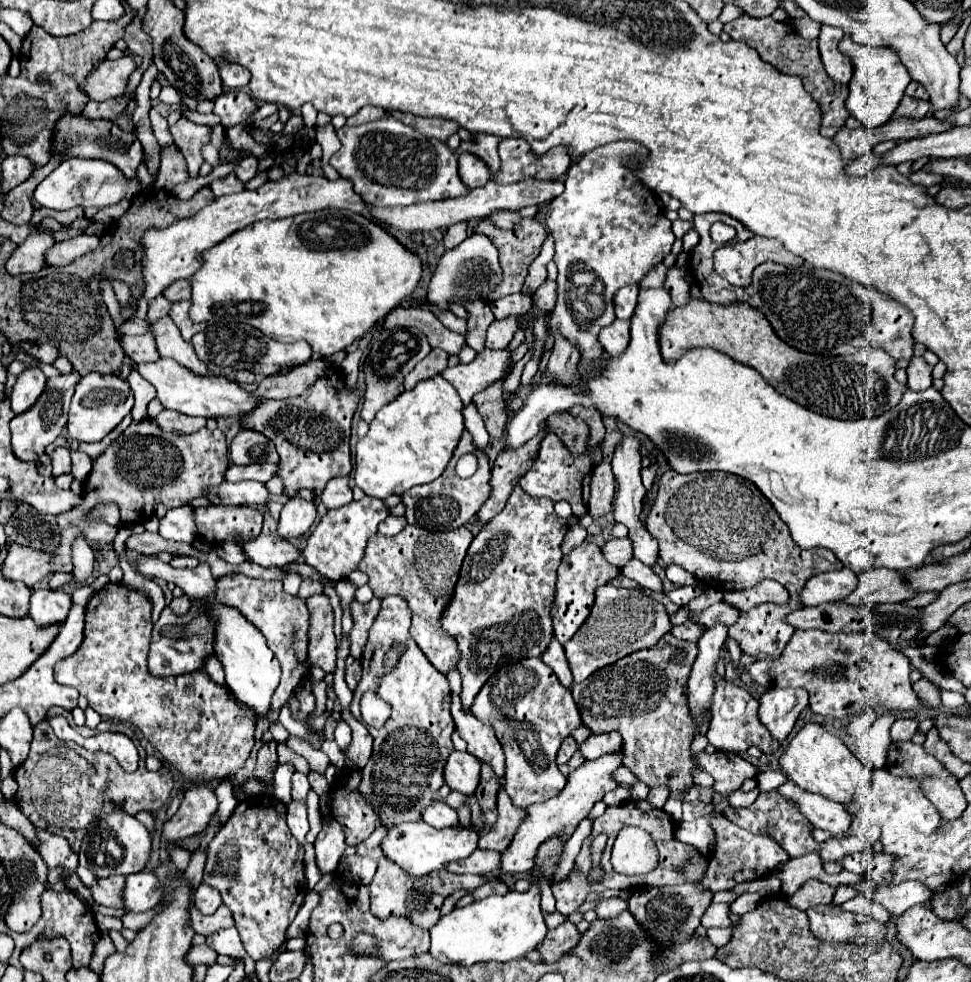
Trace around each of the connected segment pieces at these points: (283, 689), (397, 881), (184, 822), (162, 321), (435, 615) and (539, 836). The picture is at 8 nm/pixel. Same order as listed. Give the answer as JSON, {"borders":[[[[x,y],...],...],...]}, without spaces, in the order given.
{"borders":[[[[230,573],[230,575],[216,579],[214,599],[220,605],[236,607],[270,641],[268,645],[270,645],[272,653],[278,657],[282,669],[280,683],[274,692],[270,708],[272,712],[280,710],[296,687],[302,685],[304,677],[310,671],[310,661],[308,661],[310,611],[306,607],[306,601],[300,597],[288,595],[282,589],[282,583],[276,579],[272,579],[272,581],[252,579],[252,577],[246,577],[242,573]]],[[[378,859],[378,871],[370,883],[370,901],[372,901],[372,913],[380,919],[386,919],[390,915],[404,915],[408,917],[412,923],[416,923],[418,927],[430,929],[438,917],[440,917],[440,907],[444,903],[444,897],[436,897],[436,895],[426,895],[420,893],[420,879],[406,875],[396,863],[388,861],[388,859]]],[[[192,785],[186,791],[184,801],[176,811],[176,815],[164,823],[162,835],[166,839],[184,839],[200,835],[202,831],[206,831],[210,815],[214,815],[216,811],[218,811],[216,793],[206,785]]],[[[160,317],[158,321],[146,319],[146,323],[148,323],[148,331],[156,339],[160,357],[172,357],[186,369],[190,369],[198,375],[206,375],[206,365],[196,357],[192,345],[182,339],[178,327],[174,325],[174,321],[170,317]]],[[[406,525],[394,537],[382,533],[372,535],[360,561],[360,571],[368,575],[368,585],[372,587],[374,597],[382,599],[386,595],[398,595],[406,599],[412,611],[412,637],[430,663],[444,675],[458,667],[460,651],[456,639],[442,631],[440,619],[446,603],[454,597],[458,573],[472,539],[474,535],[466,527],[454,531],[426,531],[422,527]]],[[[622,753],[602,755],[596,761],[586,761],[582,767],[572,771],[568,775],[566,787],[556,795],[554,799],[548,799],[546,803],[534,803],[534,807],[526,807],[526,819],[522,821],[522,827],[518,827],[510,847],[502,851],[500,855],[500,871],[486,877],[502,877],[502,875],[516,875],[516,873],[528,873],[536,865],[536,853],[542,843],[546,843],[552,837],[560,837],[562,843],[570,839],[578,823],[590,813],[596,801],[602,801],[604,793],[618,787],[618,783],[612,779],[612,771],[622,765]]]]}

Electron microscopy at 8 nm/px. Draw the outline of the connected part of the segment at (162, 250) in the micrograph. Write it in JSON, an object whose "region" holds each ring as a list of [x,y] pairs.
{"region":[[[292,173],[288,177],[282,177],[278,181],[268,181],[262,187],[254,191],[242,191],[234,195],[222,195],[214,199],[210,205],[200,209],[194,217],[178,219],[170,223],[164,229],[150,227],[140,237],[140,247],[144,249],[144,255],[140,259],[142,265],[142,279],[144,279],[144,297],[138,300],[137,317],[145,319],[148,311],[148,301],[158,297],[168,285],[172,285],[178,279],[188,279],[194,271],[200,269],[202,257],[200,253],[204,249],[214,247],[234,231],[262,219],[282,219],[296,213],[306,211],[318,211],[318,209],[346,209],[354,213],[364,213],[366,205],[364,201],[352,191],[352,183],[344,177],[338,181],[328,181],[326,177],[316,175],[300,175]]]}

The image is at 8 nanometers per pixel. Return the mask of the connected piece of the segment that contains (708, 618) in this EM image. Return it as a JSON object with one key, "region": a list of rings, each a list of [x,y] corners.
{"region":[[[714,603],[712,607],[708,607],[706,611],[702,611],[700,615],[696,615],[694,619],[706,627],[712,627],[716,623],[724,623],[724,625],[732,625],[736,619],[740,617],[740,611],[736,607],[730,607],[728,603]]]}

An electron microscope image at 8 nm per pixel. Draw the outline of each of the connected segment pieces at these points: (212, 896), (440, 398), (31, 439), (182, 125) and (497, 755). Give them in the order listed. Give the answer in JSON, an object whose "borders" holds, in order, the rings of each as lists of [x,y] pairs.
{"borders":[[[[202,883],[194,893],[194,905],[202,915],[212,915],[222,905],[222,897],[216,889]]],[[[440,375],[420,381],[412,391],[404,391],[376,413],[370,431],[356,445],[354,481],[368,497],[376,499],[430,483],[444,473],[462,431],[462,401],[454,387]]],[[[72,371],[68,375],[58,375],[48,379],[46,383],[46,391],[42,393],[42,399],[38,399],[38,403],[28,409],[22,415],[16,415],[10,421],[10,433],[12,433],[12,451],[18,459],[22,461],[36,461],[38,457],[44,455],[46,447],[60,435],[60,431],[66,427],[66,419],[68,419],[68,409],[70,409],[70,399],[74,395],[74,387],[80,381],[78,371]]],[[[182,117],[176,125],[170,127],[170,133],[172,133],[176,147],[186,157],[190,177],[198,177],[198,169],[204,161],[200,149],[204,143],[210,141],[210,129],[206,125],[198,125],[198,123],[192,123],[190,119]]],[[[452,695],[452,717],[460,731],[460,737],[466,741],[466,751],[470,755],[476,755],[476,759],[482,763],[488,763],[494,769],[500,787],[504,787],[504,751],[494,735],[494,729],[480,723],[470,711],[464,713],[458,695]]]]}

